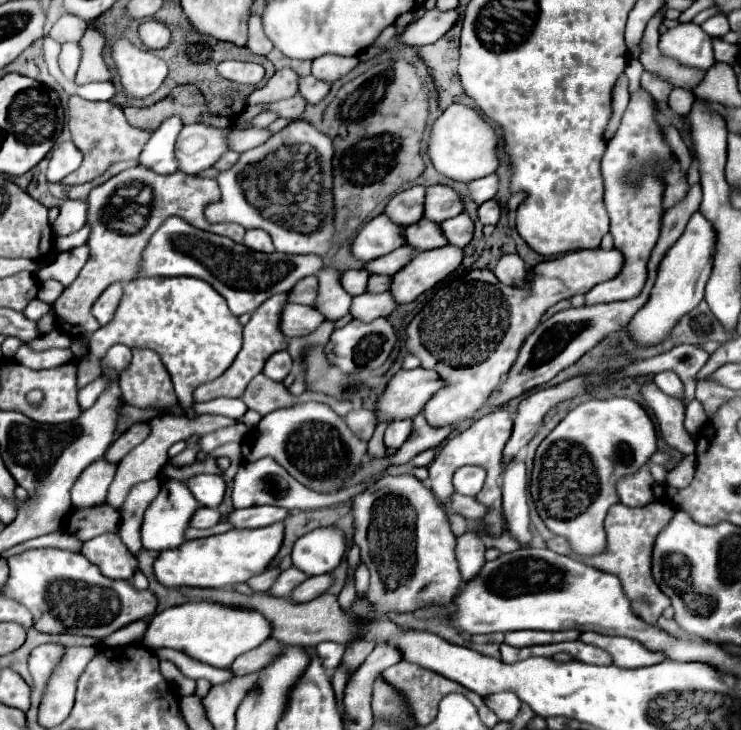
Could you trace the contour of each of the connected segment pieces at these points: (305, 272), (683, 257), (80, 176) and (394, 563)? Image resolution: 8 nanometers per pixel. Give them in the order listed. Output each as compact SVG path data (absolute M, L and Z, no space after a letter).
M168 217L142 251L138 277L188 275L204 279L228 301L230 311L240 317L242 313L256 311L272 295L288 293L298 279L316 275L322 267L324 259L318 255L284 255L278 251L274 251L274 255L264 255L222 235L200 231L180 217Z
M696 211L690 217L682 237L668 249L666 257L662 259L648 303L632 317L628 325L630 335L638 343L642 345L660 343L668 335L668 331L676 325L680 315L686 315L704 299L704 287L712 273L714 247L716 247L716 229L700 211Z
M74 95L68 101L68 111L70 111L70 133L72 133L72 141L82 151L84 161L82 161L82 165L74 173L70 173L68 177L62 179L64 185L88 183L88 181L100 177L112 163L138 159L144 143L152 135L148 131L132 127L126 121L122 109L120 107L112 107L110 103L94 103L94 101L86 101L86 99Z
M386 475L352 499L352 513L354 543L360 545L360 557L370 567L368 599L374 603L376 611L388 615L392 611L414 611L432 601L442 605L452 603L462 583L454 557L456 537L436 497L422 481L418 481L414 475Z

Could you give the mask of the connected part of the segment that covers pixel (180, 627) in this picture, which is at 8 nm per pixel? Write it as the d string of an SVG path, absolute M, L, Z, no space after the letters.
M188 601L156 613L148 625L142 645L148 649L170 647L212 667L228 667L238 655L258 647L270 637L270 623L256 611L232 609L212 601Z

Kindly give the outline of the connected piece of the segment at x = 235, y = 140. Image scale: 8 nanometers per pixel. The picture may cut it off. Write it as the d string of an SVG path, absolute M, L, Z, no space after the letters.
M234 129L228 133L228 149L242 153L262 145L270 135L268 129Z

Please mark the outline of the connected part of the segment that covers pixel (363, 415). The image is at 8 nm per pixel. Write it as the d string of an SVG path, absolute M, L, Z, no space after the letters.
M356 409L356 411L350 411L346 417L344 417L346 425L350 427L350 431L362 439L362 441L368 441L376 429L376 419L374 419L374 413L368 411L368 409Z

